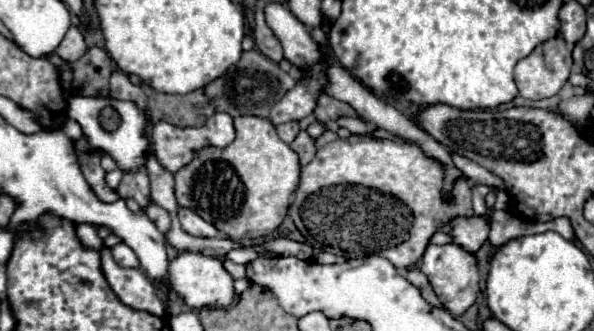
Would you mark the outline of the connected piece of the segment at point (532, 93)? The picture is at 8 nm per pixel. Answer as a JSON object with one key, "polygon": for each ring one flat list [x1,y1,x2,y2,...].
{"polygon":[[556,36,540,44,528,58,514,68,514,80,520,96,528,100,544,100,558,94,566,84,572,68,572,52,564,38]]}

